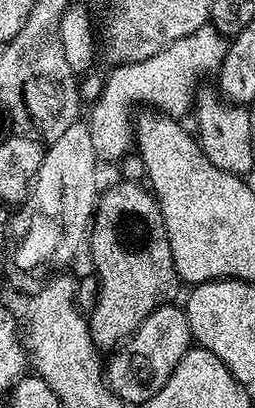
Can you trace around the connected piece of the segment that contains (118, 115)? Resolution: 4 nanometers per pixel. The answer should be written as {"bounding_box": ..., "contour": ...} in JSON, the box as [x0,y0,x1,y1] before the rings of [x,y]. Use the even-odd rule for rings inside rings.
{"bounding_box":[90,24,229,161],"contour":[[[211,24],[202,26],[198,31],[186,35],[186,39],[178,39],[170,43],[168,49],[158,51],[158,55],[150,55],[150,59],[142,59],[134,63],[120,63],[115,66],[116,70],[112,74],[107,74],[104,90],[101,97],[91,106],[92,121],[90,128],[94,139],[94,151],[97,158],[108,161],[116,161],[119,157],[124,157],[134,149],[134,114],[132,108],[135,105],[146,105],[149,110],[164,113],[168,117],[177,119],[183,118],[183,113],[193,108],[194,94],[197,92],[200,80],[207,73],[215,74],[220,68],[222,59],[226,55],[229,42],[222,36],[217,29],[213,29]]]}

